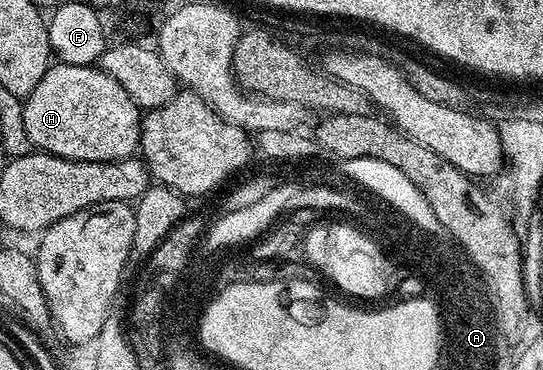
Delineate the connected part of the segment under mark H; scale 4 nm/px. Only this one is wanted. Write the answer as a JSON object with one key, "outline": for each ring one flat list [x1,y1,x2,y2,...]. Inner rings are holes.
{"outline":[[50,64,49,70,39,79,35,91,24,98,22,115,22,127,28,137,28,144,34,150,42,153,50,153,63,159,72,161,121,161,125,157,132,157,138,152,141,144,141,119,142,110,107,75,100,67,91,65,63,65]]}

